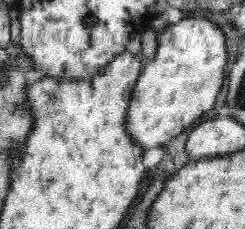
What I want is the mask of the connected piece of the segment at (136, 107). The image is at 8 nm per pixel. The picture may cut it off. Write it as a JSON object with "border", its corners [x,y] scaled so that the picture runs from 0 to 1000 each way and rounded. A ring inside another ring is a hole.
{"border":[[[853,74],[747,79],[649,153],[633,249],[567,332],[518,511],[518,559],[592,659],[763,572],[878,467],[927,345],[935,253],[922,148]]]}

